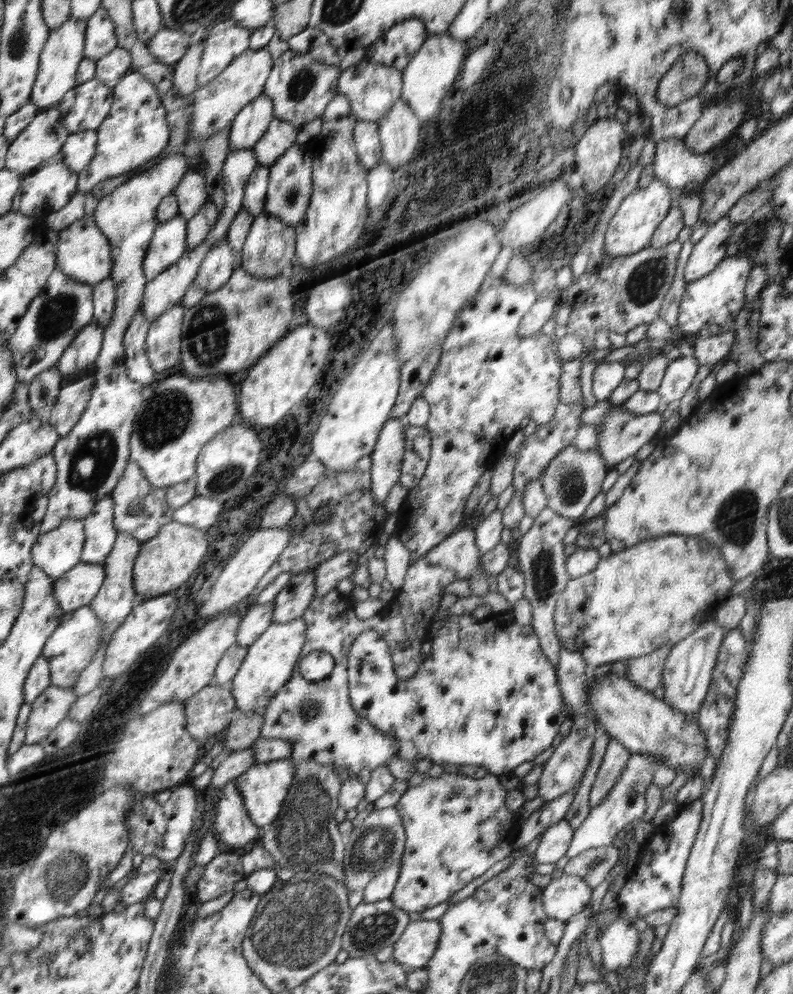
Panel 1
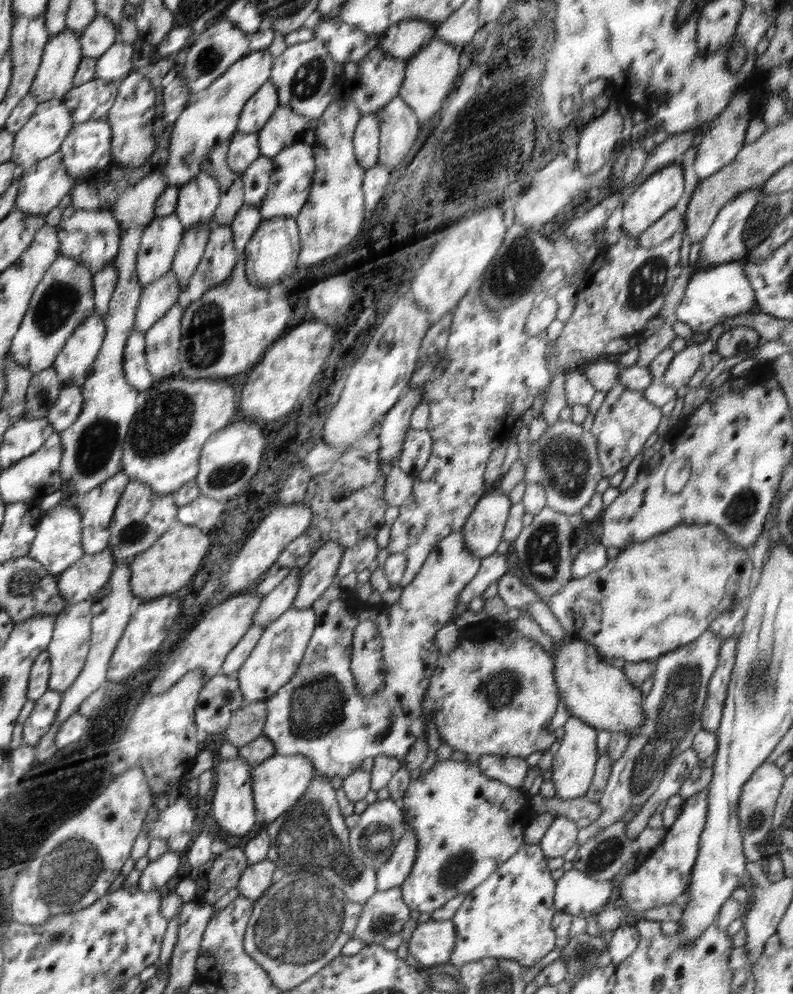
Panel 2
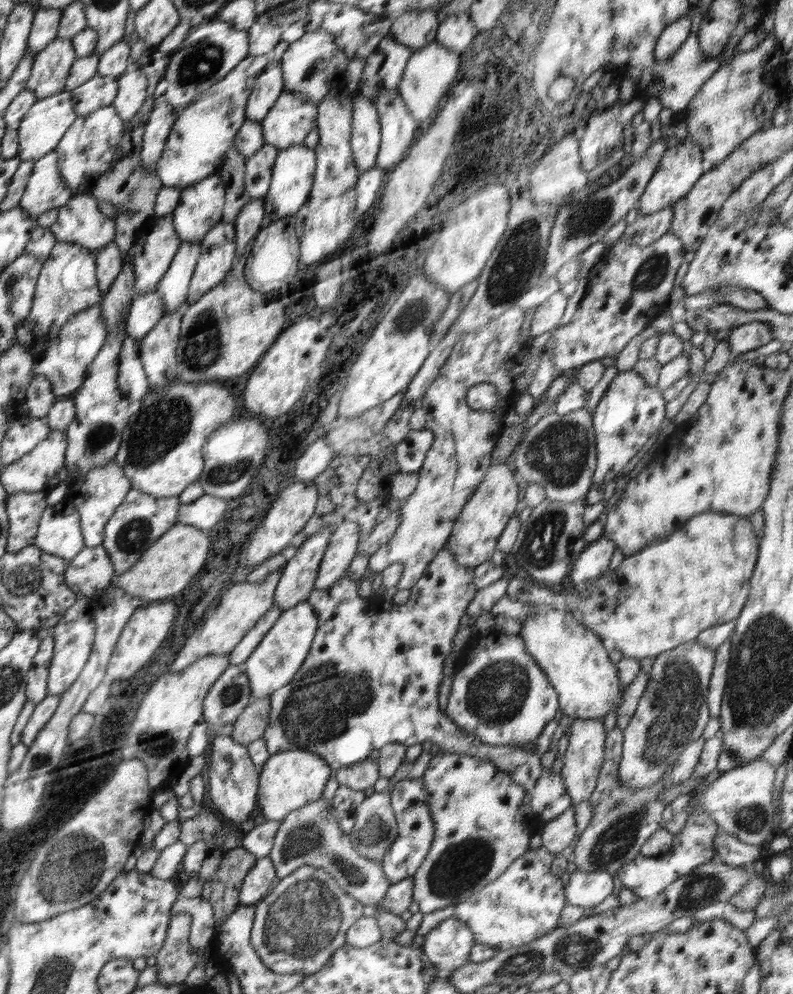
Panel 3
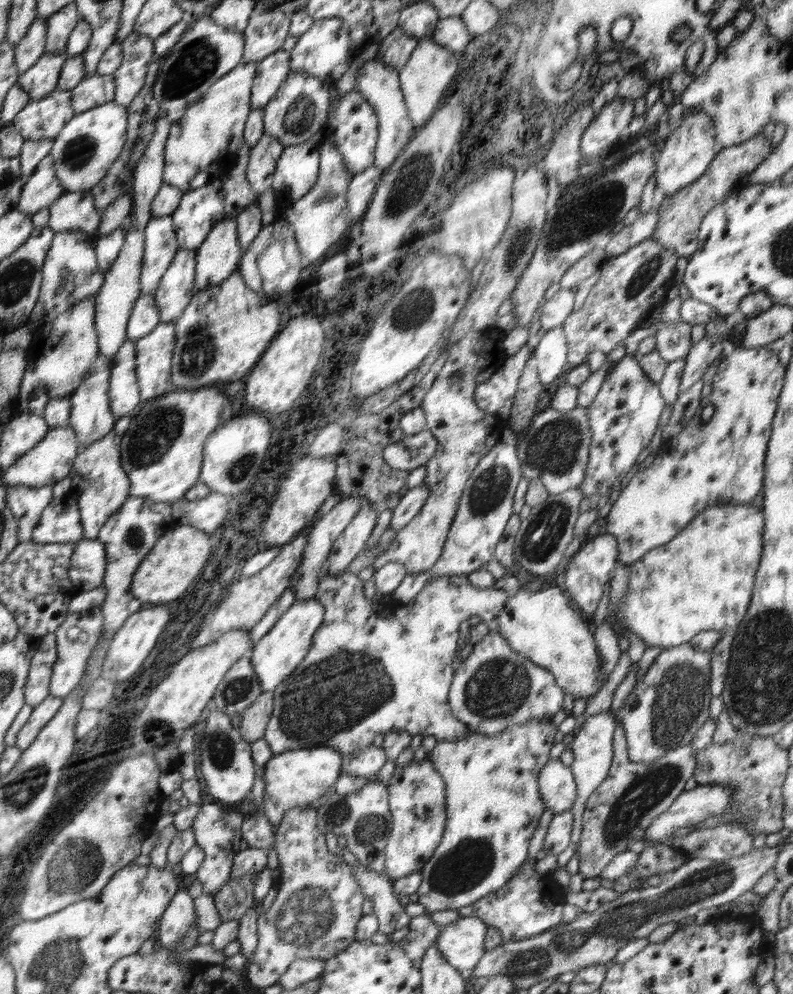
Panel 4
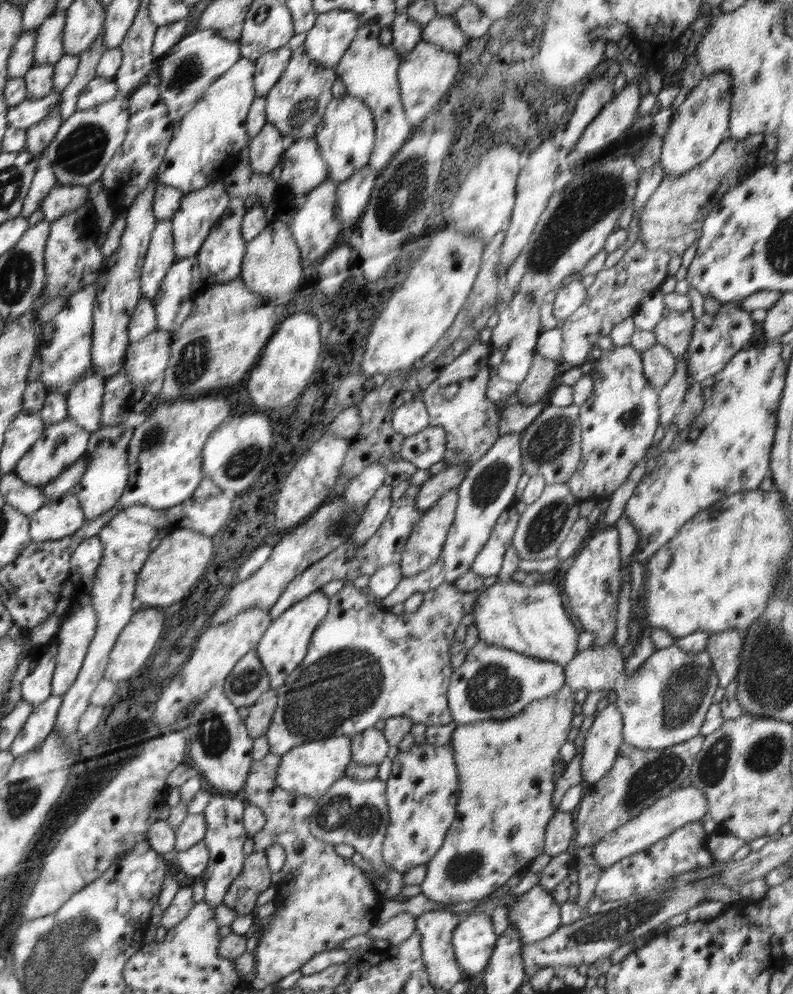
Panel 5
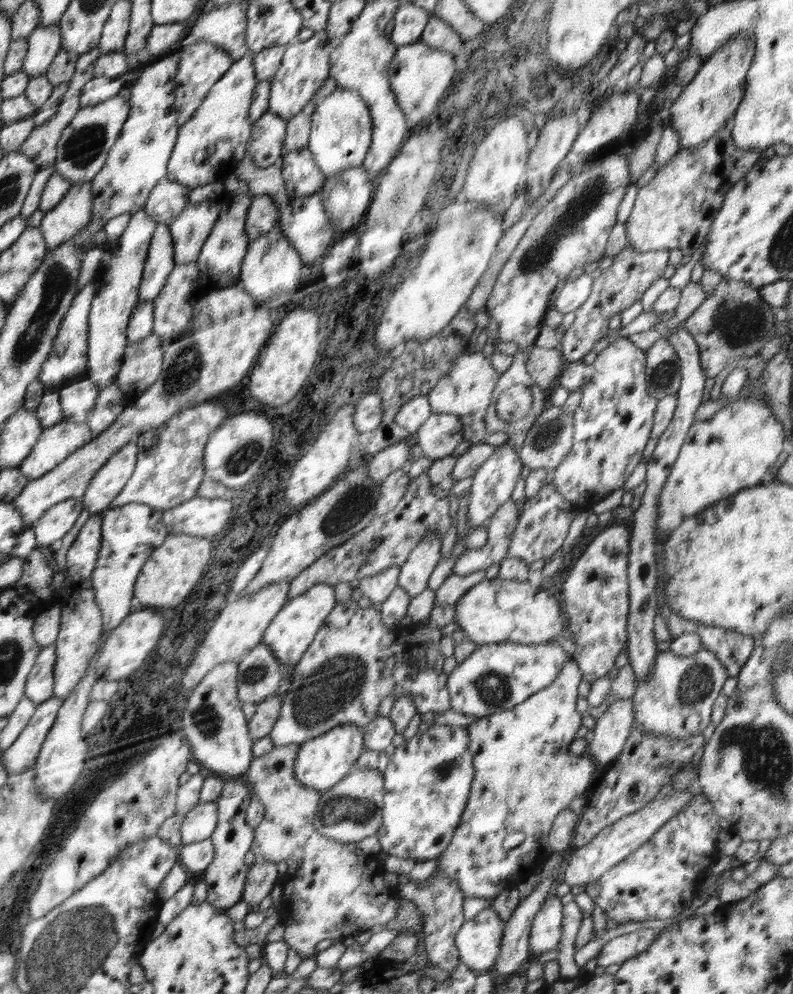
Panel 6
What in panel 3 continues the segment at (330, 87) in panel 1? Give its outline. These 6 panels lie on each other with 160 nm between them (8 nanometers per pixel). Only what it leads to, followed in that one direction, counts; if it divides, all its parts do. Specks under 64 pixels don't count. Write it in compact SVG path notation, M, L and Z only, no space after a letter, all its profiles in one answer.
M306 31L296 42L289 44L280 59L283 90L286 92L301 92L310 102L318 105L322 97L329 91L336 75L342 72L346 60L341 57L337 48L335 36L326 31Z

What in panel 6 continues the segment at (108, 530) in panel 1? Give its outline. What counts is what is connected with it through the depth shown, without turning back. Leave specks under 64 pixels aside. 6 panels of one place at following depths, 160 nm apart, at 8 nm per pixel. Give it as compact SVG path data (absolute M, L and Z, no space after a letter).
M136 439L132 440L121 451L116 451L94 476L82 502L91 516L105 513L120 494L134 472L140 447Z

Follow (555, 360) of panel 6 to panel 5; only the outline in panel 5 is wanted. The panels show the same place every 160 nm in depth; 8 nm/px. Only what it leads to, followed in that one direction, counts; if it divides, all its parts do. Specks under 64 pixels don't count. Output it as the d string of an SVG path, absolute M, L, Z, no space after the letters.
M537 353L535 354L528 375L514 395L518 397L518 402L521 405L534 405L534 403L540 402L548 388L551 387L552 380L560 375L557 371L560 361L544 359Z

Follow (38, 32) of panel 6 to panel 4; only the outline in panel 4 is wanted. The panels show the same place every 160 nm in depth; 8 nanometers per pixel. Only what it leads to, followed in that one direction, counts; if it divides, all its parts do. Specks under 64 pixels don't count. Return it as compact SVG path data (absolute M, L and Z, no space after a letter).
M70 3L46 19L46 44L45 53L64 51L70 33L76 29L80 20L77 4Z

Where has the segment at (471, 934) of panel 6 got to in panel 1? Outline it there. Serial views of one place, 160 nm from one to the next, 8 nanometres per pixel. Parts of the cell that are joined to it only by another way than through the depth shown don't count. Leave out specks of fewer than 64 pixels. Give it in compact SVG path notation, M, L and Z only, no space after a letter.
M438 920L409 922L404 933L393 944L392 958L408 970L424 968L438 948L442 931Z

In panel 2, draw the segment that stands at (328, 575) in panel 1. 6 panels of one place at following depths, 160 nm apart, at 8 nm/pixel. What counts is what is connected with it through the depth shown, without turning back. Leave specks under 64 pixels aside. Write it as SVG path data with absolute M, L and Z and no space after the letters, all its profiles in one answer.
M375 538L364 539L354 546L345 547L333 584L338 585L344 576L352 572L358 573L368 568L369 564L376 559L379 550Z

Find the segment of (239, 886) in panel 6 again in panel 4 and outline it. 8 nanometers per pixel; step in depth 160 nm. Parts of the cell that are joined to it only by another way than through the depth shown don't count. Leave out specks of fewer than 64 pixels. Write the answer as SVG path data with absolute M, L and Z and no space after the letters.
M213 802L200 804L200 810L194 817L192 829L195 831L197 846L205 853L204 863L196 872L197 882L202 884L204 896L212 897L220 888L228 882L234 866L234 858L240 851L242 844L241 824L244 820L244 814L232 812L228 808L222 808L224 804Z

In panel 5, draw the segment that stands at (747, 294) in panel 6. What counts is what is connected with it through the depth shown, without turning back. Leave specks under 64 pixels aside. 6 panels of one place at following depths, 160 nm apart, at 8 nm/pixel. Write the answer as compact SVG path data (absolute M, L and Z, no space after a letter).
M740 302L722 304L716 314L703 314L700 320L695 321L688 354L687 382L702 383L710 376L724 370L726 364L732 360L737 352L754 336L756 323L750 319L750 312L741 308Z

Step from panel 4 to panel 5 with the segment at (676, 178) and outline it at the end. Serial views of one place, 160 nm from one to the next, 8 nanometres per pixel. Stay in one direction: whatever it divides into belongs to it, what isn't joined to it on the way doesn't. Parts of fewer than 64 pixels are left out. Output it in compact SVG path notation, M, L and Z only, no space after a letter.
M726 71L712 73L704 78L687 98L673 111L669 131L663 137L660 157L663 174L680 176L692 170L697 164L708 160L708 157L722 144L722 134L728 130L731 113L731 80Z

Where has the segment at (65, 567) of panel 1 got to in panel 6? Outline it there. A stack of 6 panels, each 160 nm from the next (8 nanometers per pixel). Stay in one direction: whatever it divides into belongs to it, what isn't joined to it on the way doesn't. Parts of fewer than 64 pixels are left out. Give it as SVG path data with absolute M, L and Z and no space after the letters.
M66 499L55 504L34 526L37 546L57 546L74 526L83 507L83 503L76 499Z

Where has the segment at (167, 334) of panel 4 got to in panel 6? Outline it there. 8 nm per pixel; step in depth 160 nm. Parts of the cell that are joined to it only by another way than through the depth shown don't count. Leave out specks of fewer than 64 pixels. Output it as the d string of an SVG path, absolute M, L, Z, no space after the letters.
M154 333L127 347L126 359L116 380L125 399L138 399L156 383L163 373L164 347L162 337Z

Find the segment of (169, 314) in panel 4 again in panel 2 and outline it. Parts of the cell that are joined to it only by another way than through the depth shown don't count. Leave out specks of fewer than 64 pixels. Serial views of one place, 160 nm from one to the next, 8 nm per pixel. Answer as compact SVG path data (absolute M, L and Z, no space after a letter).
M209 223L188 227L178 254L175 255L175 262L172 263L170 271L176 275L181 290L187 286L198 264L202 262L203 255L206 254L205 246L211 231Z

